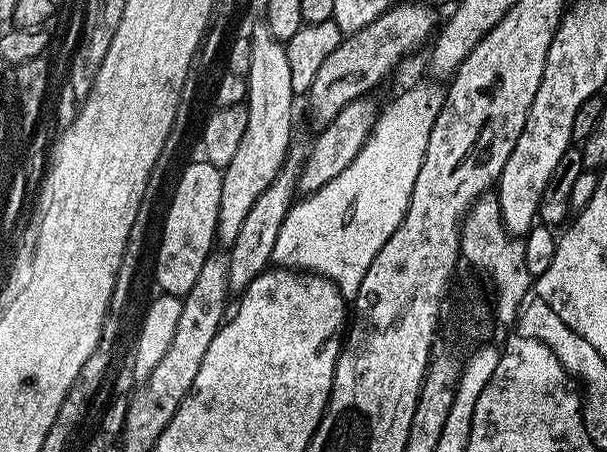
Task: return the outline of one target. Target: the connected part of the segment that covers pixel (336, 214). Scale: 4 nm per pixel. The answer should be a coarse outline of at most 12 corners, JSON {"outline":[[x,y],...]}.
{"outline":[[441,85],[383,105],[356,160],[295,201],[273,265],[353,300],[408,212]]}

